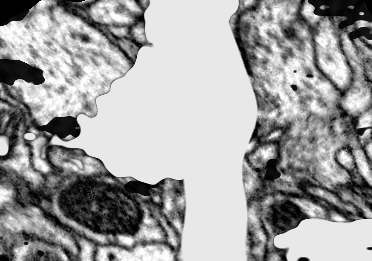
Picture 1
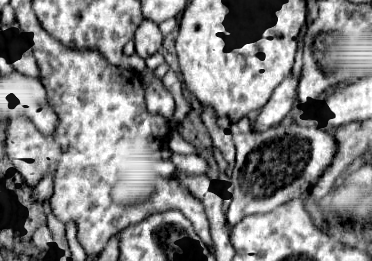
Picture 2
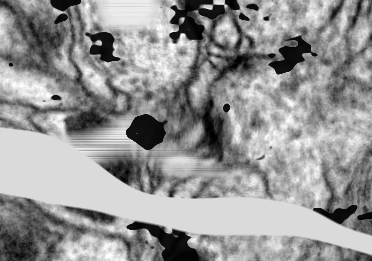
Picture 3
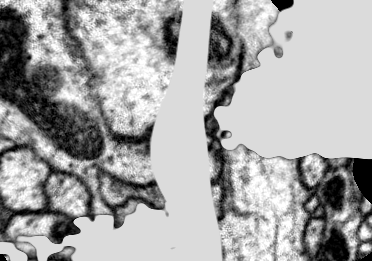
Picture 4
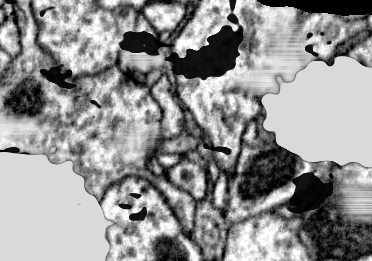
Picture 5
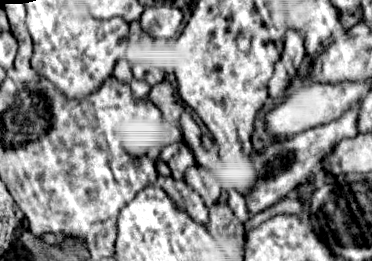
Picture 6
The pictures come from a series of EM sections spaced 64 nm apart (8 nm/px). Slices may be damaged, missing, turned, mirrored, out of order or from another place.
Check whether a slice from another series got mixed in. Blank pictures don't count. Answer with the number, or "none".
4

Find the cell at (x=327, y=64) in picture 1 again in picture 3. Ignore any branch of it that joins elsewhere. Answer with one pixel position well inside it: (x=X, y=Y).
(x=363, y=69)

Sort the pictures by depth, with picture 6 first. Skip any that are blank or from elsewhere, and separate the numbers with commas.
6, 5, 3, 2, 1

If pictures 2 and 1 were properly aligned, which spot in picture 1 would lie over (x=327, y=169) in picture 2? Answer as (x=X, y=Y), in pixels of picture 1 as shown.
(x=62, y=234)

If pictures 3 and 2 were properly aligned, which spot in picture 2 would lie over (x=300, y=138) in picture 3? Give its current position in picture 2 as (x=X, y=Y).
(x=76, y=155)

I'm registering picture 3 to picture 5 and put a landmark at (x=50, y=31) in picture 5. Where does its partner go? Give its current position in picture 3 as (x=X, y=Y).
(x=322, y=20)

